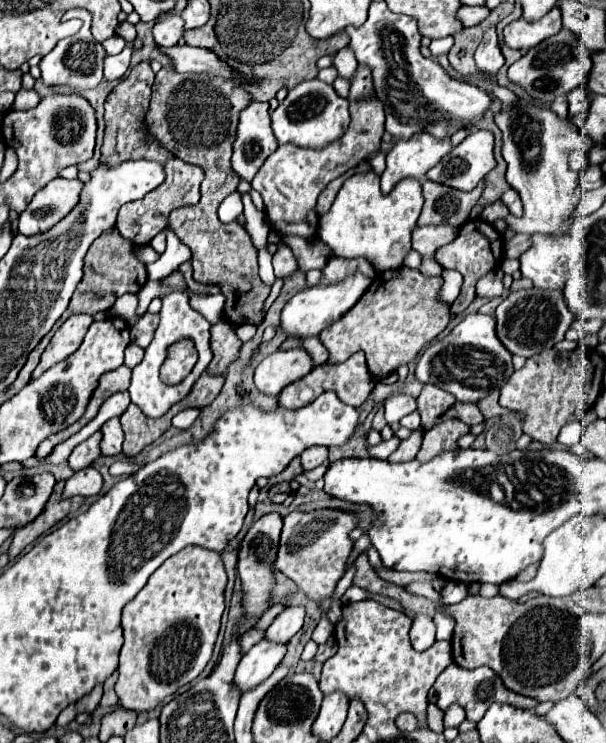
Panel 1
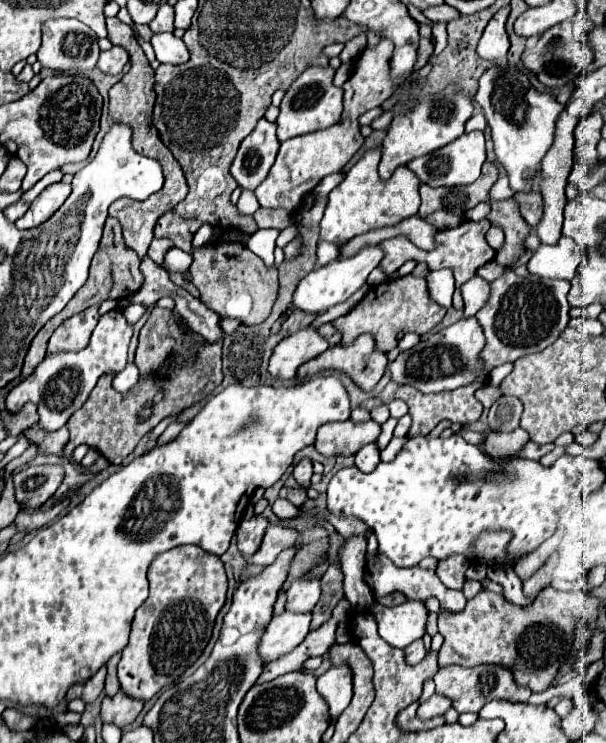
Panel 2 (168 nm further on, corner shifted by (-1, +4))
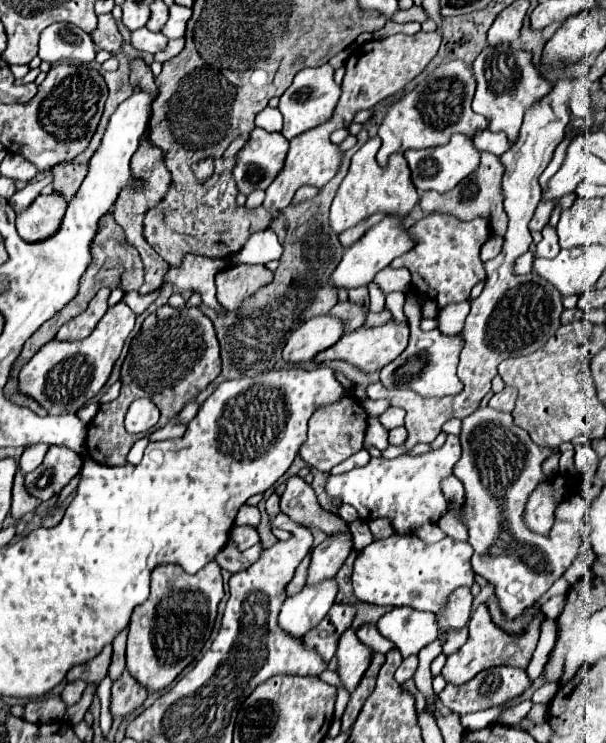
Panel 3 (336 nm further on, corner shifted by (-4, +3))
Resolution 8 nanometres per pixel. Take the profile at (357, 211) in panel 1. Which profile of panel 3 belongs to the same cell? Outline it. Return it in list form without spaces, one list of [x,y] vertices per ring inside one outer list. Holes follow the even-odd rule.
[[[373,137],[351,159],[349,173],[345,175],[343,183],[337,189],[337,195],[331,205],[331,215],[329,215],[329,225],[337,235],[343,233],[345,229],[355,227],[359,221],[367,219],[373,213],[405,217],[419,203],[419,193],[417,193],[417,187],[413,187],[405,157],[391,155],[391,161],[387,163],[387,167],[379,167],[375,159],[379,149],[381,149],[381,139]]]

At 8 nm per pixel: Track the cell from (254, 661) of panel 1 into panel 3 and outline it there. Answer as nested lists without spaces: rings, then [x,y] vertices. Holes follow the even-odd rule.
[[[335,579],[319,585],[303,587],[301,593],[285,599],[279,611],[279,625],[289,637],[303,639],[313,625],[317,625],[333,605],[337,595]]]

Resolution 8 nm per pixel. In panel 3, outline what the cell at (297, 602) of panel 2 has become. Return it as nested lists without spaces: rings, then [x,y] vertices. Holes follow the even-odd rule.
[[[349,535],[341,537],[327,537],[321,545],[317,545],[311,551],[311,565],[307,569],[307,581],[305,585],[317,585],[321,581],[327,581],[335,577],[343,561],[353,551],[353,541]]]

